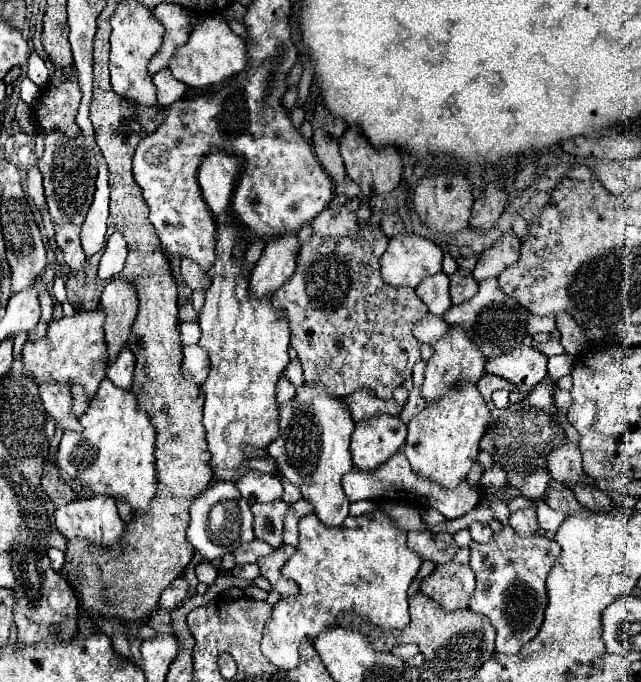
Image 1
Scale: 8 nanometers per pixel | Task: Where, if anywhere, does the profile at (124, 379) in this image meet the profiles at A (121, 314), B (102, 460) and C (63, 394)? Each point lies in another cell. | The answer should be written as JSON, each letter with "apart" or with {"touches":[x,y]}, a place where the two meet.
{"A":{"touches":[117,356]},"B":{"touches":[116,385]},"C":"apart"}

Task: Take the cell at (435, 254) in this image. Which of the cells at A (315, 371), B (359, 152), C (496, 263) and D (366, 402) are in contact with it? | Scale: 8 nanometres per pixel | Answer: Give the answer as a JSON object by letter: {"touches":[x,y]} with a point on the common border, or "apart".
{"A":{"touches":[383,278]},"B":"apart","C":"apart","D":"apart"}

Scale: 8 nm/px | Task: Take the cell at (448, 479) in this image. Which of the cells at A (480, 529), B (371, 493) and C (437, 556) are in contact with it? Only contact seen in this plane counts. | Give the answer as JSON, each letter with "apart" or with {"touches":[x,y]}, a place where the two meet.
{"A":"apart","B":{"touches":[426,477]},"C":"apart"}

